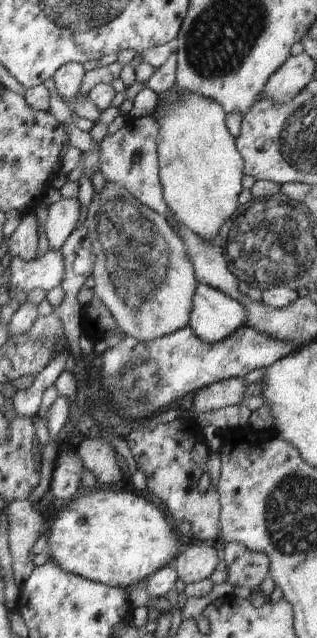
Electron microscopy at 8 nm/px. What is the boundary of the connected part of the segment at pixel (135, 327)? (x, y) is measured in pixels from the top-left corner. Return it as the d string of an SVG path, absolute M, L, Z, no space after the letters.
M108 183L98 191L93 194L92 200L87 206L87 218L85 221L86 228L88 229L90 235L90 242L92 247L92 252L95 256L95 263L93 268L93 275L95 286L92 291L95 295L106 305L106 308L111 312L111 315L115 318L118 323L120 330L122 330L123 335L128 335L134 337L140 343L145 343L148 341L153 341L154 339L159 339L177 330L188 327L188 321L192 306L192 298L194 298L195 288L198 284L193 264L187 255L187 248L185 247L184 241L173 231L173 228L169 225L167 218L154 212L151 208L143 205L137 198L134 198L126 188L118 183Z

